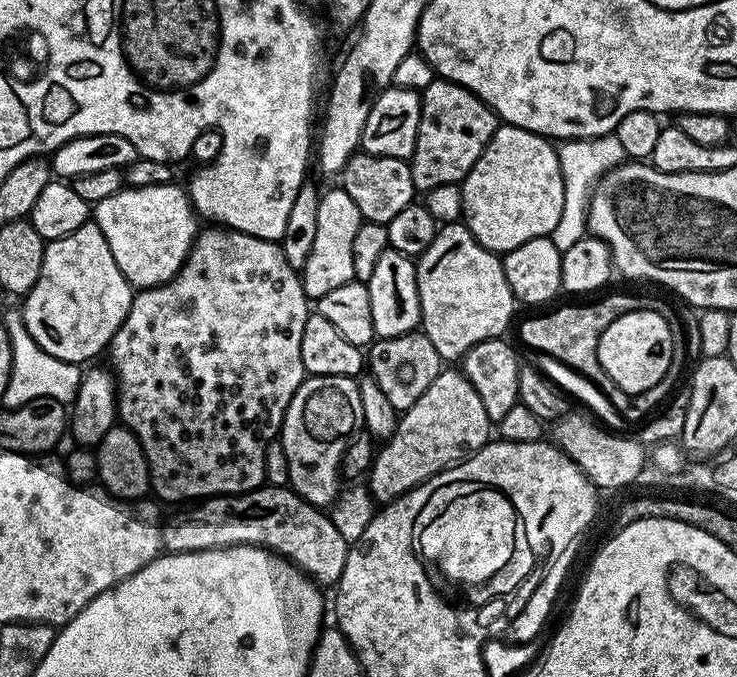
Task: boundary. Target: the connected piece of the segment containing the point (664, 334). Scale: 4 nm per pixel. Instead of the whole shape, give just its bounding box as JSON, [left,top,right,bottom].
[598,310,674,397]

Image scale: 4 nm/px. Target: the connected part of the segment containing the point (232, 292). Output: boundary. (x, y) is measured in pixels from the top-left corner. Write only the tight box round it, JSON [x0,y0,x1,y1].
[106,226,310,502]

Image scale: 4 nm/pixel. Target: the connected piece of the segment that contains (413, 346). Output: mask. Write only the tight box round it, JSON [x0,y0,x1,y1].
[366,330,442,410]

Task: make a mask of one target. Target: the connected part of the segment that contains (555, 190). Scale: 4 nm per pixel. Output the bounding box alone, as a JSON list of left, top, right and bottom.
[460,123,564,254]

